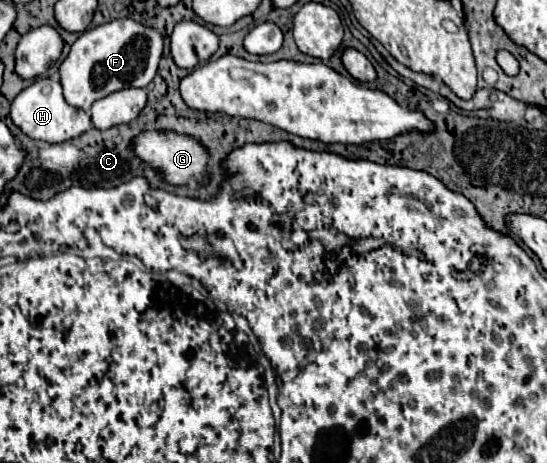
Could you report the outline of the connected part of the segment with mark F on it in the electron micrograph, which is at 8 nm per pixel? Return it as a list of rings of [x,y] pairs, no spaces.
[[[116,19],[84,31],[58,67],[66,103],[88,111],[94,101],[114,91],[126,87],[146,87],[156,75],[162,49],[162,35],[152,27],[136,23],[134,19]]]

